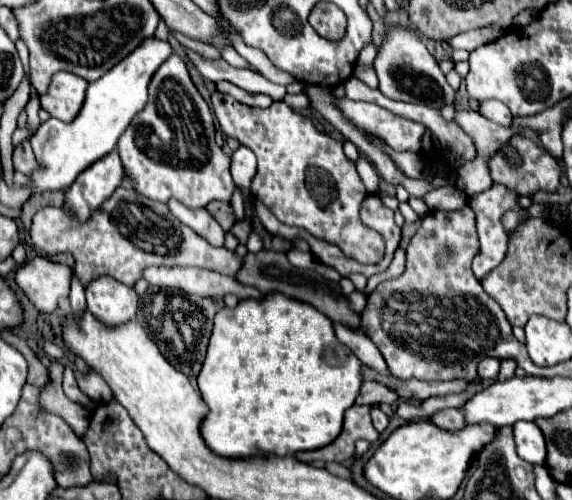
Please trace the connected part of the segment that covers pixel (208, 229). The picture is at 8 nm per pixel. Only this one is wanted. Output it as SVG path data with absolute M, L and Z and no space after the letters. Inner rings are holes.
M169 199L169 211L181 221L181 223L187 223L189 227L193 227L193 231L197 231L201 237L209 239L209 243L215 243L215 245L223 245L223 239L225 239L225 231L221 229L221 225L217 223L217 219L213 219L213 215L205 209L205 207L199 207L199 209L191 209L191 207L185 207L181 201L177 199Z

